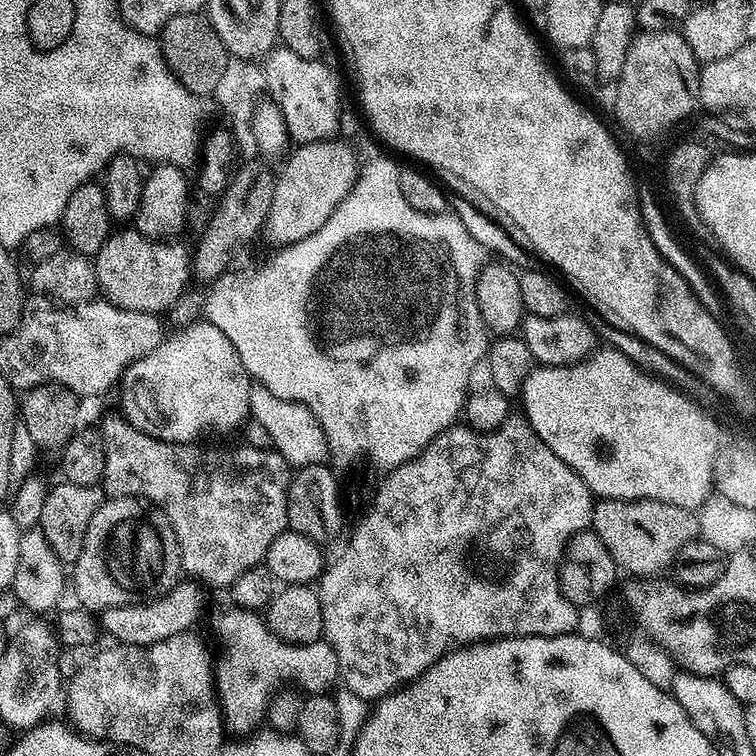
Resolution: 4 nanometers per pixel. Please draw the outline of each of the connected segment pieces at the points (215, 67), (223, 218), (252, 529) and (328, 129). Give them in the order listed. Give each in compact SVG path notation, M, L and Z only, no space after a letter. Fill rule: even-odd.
M191 12L170 18L170 22L166 22L166 26L158 34L158 43L160 53L168 63L168 69L173 72L178 82L182 82L186 90L190 90L197 98L213 95L228 68L230 57L207 15Z
M264 172L248 188L244 196L244 209L241 212L231 212L228 208L220 208L212 216L212 222L200 238L200 242L194 248L192 268L195 279L215 282L229 271L228 263L236 256L239 248L244 248L268 223L270 214L270 202L274 202L274 186L276 181L273 173Z
M123 415L108 416L104 420L104 425L99 425L98 431L104 449L106 450L106 470L102 487L105 497L113 496L135 496L143 498L147 503L156 505L161 512L166 514L170 526L174 526L174 534L178 538L180 547L180 566L185 577L199 582L201 585L209 584L212 588L231 589L234 578L246 570L250 570L255 564L263 561L264 555L270 550L270 542L278 538L288 528L288 481L290 479L290 466L280 457L280 453L272 448L249 448L239 446L240 448L203 448L203 443L193 442L190 444L175 444L154 438L142 430L138 430L131 422L124 419Z
M277 46L268 53L262 64L268 92L276 100L284 119L285 130L289 137L296 139L297 145L313 144L319 140L327 140L337 135L336 127L340 124L340 80L337 69L326 66L320 60L298 58L290 49Z

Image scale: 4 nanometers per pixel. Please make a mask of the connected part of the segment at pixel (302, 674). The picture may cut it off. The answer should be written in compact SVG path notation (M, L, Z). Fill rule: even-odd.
M228 606L225 612L214 613L212 616L212 632L216 635L217 642L220 643L220 649L217 650L216 656L214 652L214 696L218 701L224 731L231 735L233 732L236 735L233 737L248 738L257 731L256 711L259 708L261 711L262 708L262 700L260 704L260 676L264 679L265 686L272 688L271 690L279 689L281 686L291 686L304 694L331 693L340 680L338 654L334 654L334 650L327 642L314 644L291 644L286 642L274 635L273 632L262 631L261 617L257 613L247 612L244 608Z

